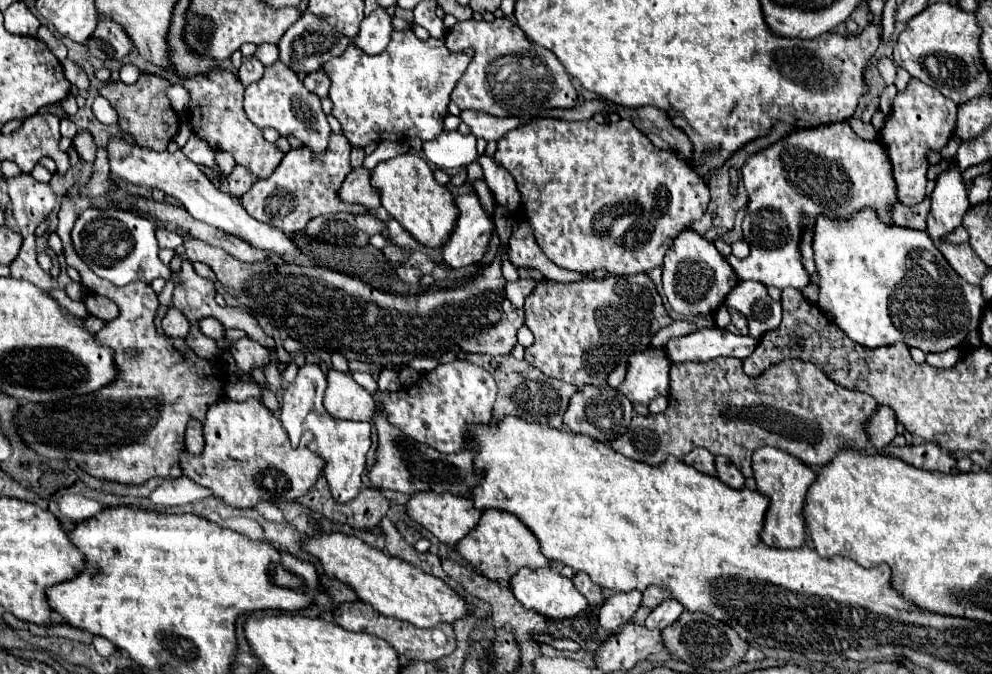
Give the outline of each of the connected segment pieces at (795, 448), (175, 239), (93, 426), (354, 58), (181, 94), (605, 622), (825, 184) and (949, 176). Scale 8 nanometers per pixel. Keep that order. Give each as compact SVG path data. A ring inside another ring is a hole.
M737 358L677 362L671 366L667 410L647 416L635 414L629 430L615 438L611 448L631 460L657 466L669 454L683 458L701 446L713 456L727 456L749 478L753 476L751 454L759 446L773 446L801 458L813 470L821 470L843 448L867 450L865 424L877 406L873 396L845 390L821 374L817 366L797 358L787 358L757 378L749 378Z
M156 230L156 239L160 249L174 250L184 242L183 238L177 232L171 230Z
M69 198L61 202L57 216L57 234L63 242L67 264L79 272L81 284L89 292L107 296L121 310L115 320L97 332L97 340L115 350L115 362L121 374L117 382L87 396L49 404L23 402L17 412L19 434L35 452L47 458L73 458L79 468L99 480L143 484L155 476L179 478L183 474L181 452L185 450L185 428L191 418L203 422L209 404L225 400L227 370L223 372L221 360L199 358L185 344L185 338L157 334L153 316L159 300L151 284L131 282L129 286L117 288L85 266L71 242L77 214Z
M395 30L389 46L373 56L349 44L345 54L323 66L331 78L333 116L341 122L351 146L363 148L371 142L383 142L389 134L431 140L443 132L453 86L467 70L469 58L473 58L473 50L451 52L443 38L419 40L413 30Z
M174 83L172 86L169 86L167 97L175 111L185 112L187 110L190 96L182 85Z
M637 590L613 594L599 608L599 624L607 632L613 632L623 622L631 622L631 616L639 608L639 604L641 604L641 592L637 592Z
M835 122L799 130L779 140L777 144L769 146L767 150L753 154L743 166L743 184L749 194L747 214L743 218L743 238L751 244L751 254L743 260L727 256L727 262L729 266L733 266L733 272L737 274L739 280L757 280L763 282L765 286L777 286L779 290L787 286L803 290L807 284L811 284L811 276L803 266L799 250L803 218L807 218L811 226L811 222L821 214L829 218L851 218L859 210L871 208L877 212L881 222L889 226L895 224L891 218L891 208L893 204L897 204L897 194L889 156L885 154L885 148L879 146L877 142L867 142L859 138L851 130L849 122Z
M949 162L947 170L937 174L935 190L931 194L931 212L927 220L927 232L933 242L955 230L969 208L967 186L963 182L963 170L957 162Z

